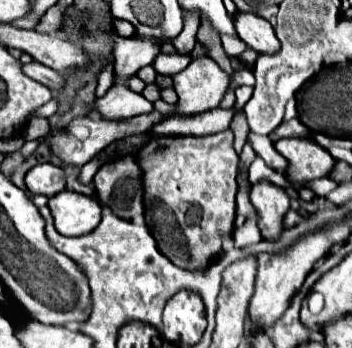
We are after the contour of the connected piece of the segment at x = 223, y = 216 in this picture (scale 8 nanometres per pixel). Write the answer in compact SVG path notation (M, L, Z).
M232 129L206 135L206 137L150 137L140 151L134 155L142 169L142 189L144 189L144 217L150 233L154 235L158 249L182 269L200 269L210 263L222 251L222 233L230 233L236 217L236 175L240 159L234 151Z

